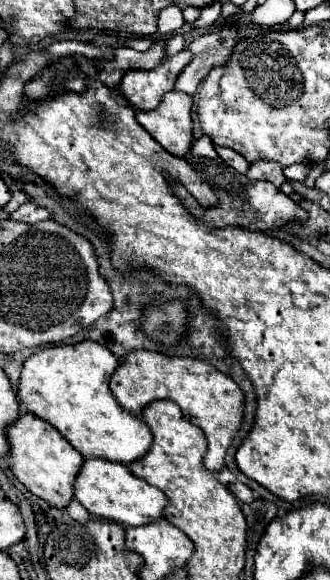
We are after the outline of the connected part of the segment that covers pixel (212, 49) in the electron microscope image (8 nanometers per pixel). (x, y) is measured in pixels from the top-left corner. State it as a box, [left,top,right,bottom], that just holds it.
[175,27,237,95]

